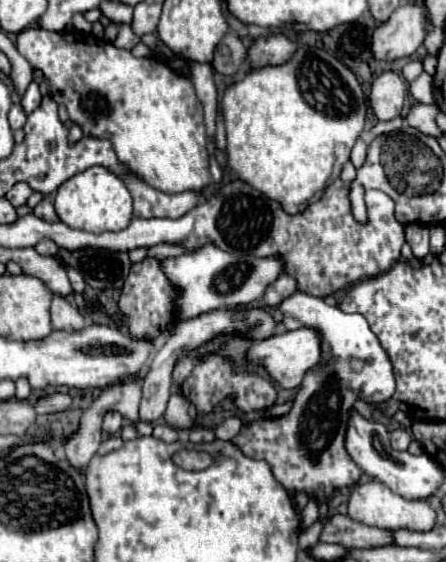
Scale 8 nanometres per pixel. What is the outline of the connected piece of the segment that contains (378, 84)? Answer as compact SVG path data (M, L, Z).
M384 72L372 82L370 92L370 106L378 120L392 120L400 116L404 98L408 90L404 86L404 80L394 72Z

